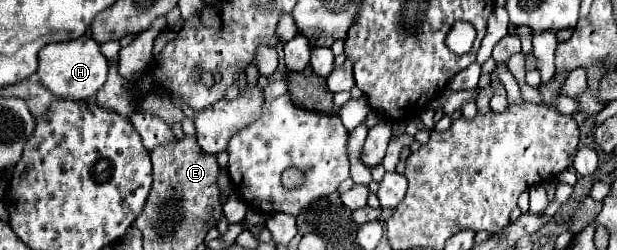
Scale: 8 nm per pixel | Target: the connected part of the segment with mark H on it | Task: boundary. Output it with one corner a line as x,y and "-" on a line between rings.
81,36
69,42
53,42
39,50
39,76
43,86
47,86
59,98
85,100
99,92
107,80
107,58
101,54
99,44
91,36

